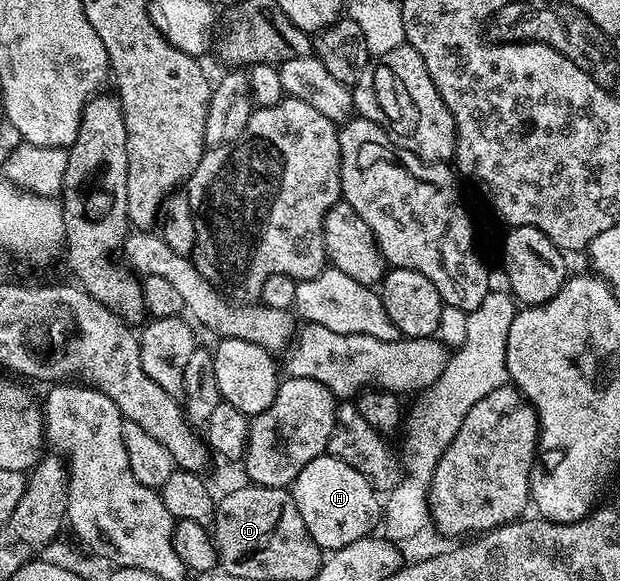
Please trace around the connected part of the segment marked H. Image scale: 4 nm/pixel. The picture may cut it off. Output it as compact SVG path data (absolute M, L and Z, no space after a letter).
M329 455L312 459L312 463L296 475L292 492L300 519L304 519L304 527L308 527L308 535L312 535L323 551L348 547L348 543L356 543L356 539L371 536L377 525L379 528L384 513L379 490L374 489L356 467L348 467L348 463Z

